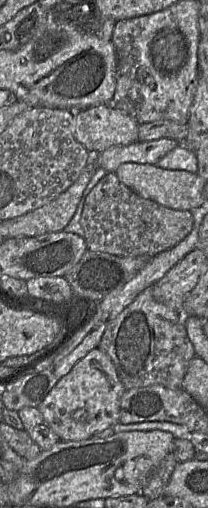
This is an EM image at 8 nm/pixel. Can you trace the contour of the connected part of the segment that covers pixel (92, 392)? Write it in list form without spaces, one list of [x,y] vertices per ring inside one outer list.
[[[96,347],[56,383],[38,409],[61,441],[86,440],[120,422],[120,400],[125,390],[110,357]]]

